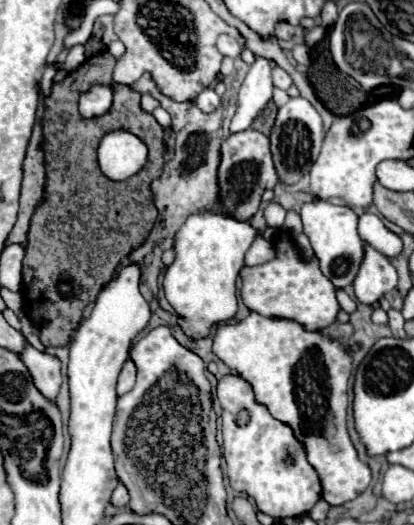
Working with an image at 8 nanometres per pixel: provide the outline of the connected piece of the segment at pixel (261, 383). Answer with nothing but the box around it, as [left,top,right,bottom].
[212,312,372,506]

